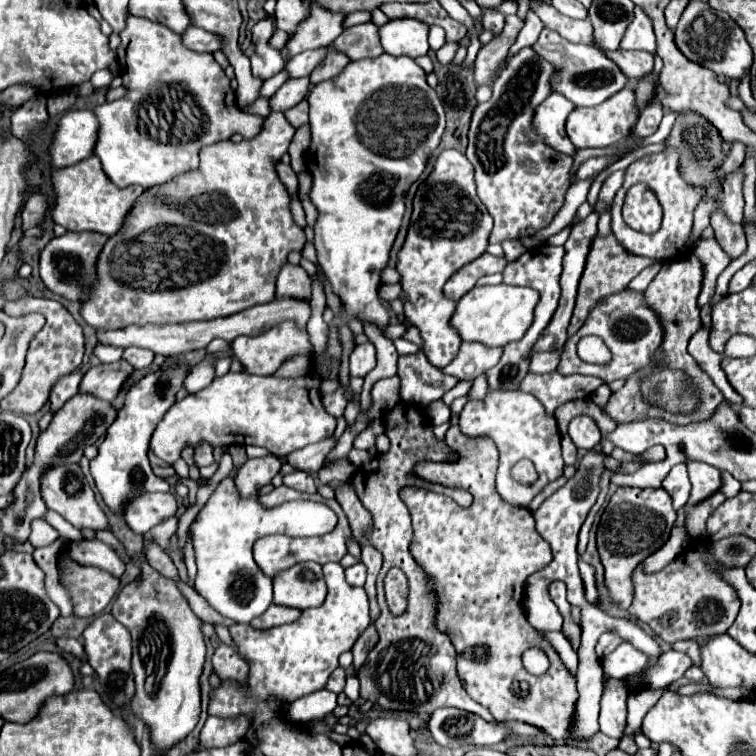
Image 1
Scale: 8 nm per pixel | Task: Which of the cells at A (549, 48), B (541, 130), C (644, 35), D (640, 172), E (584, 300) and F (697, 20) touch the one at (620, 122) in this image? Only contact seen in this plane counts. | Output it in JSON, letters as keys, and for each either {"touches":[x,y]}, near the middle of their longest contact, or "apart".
{"A":{"touches":[604,100]},"B":{"touches":[566,132]},"C":"apart","D":"apart","E":"apart","F":"apart"}

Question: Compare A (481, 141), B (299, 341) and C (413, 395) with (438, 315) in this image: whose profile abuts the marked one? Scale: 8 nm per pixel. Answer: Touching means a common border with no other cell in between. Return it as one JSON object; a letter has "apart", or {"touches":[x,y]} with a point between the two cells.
{"A":{"touches":[479,197]},"B":"apart","C":{"touches":[429,361]}}

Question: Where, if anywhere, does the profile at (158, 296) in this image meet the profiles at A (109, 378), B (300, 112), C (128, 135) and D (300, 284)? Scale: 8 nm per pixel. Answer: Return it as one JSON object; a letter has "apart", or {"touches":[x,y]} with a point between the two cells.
{"A":"apart","B":{"touches":[289,121]},"C":{"touches":[190,168]},"D":{"touches":[276,276]}}

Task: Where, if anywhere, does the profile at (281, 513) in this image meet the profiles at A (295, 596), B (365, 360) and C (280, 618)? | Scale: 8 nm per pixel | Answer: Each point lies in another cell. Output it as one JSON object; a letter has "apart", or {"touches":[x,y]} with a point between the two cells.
{"A":{"touches":[271,590]},"B":"apart","C":{"touches":[262,613]}}

